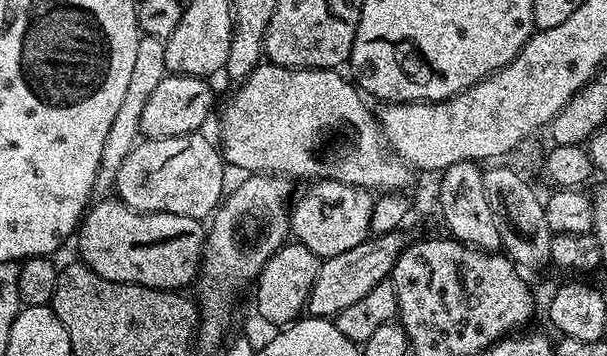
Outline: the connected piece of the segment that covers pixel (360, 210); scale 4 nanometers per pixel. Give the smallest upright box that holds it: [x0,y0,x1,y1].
[290,179,374,259]

